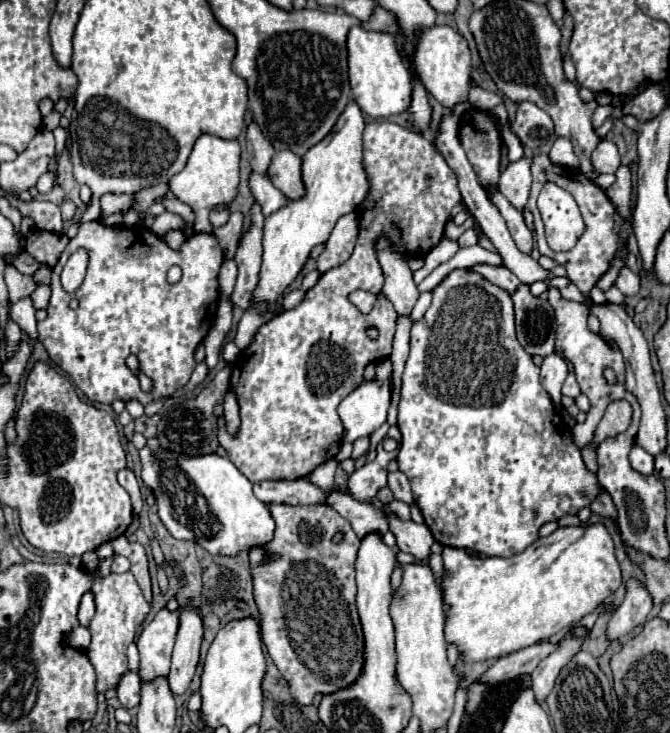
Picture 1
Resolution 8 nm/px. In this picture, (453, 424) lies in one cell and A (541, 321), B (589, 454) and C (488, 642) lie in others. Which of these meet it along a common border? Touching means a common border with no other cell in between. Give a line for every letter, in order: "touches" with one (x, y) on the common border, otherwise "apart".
A: touches (515, 328)
B: touches (584, 463)
C: touches (491, 556)

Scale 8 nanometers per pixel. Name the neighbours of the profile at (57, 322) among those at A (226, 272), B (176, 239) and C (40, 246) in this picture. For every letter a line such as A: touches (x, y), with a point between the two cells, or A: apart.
A: touches (218, 280)
B: touches (172, 247)
C: touches (61, 253)

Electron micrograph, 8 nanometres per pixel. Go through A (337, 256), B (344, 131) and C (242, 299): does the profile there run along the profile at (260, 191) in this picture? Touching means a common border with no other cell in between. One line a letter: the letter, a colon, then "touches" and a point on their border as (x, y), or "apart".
A: apart
B: touches (277, 209)
C: touches (260, 208)

